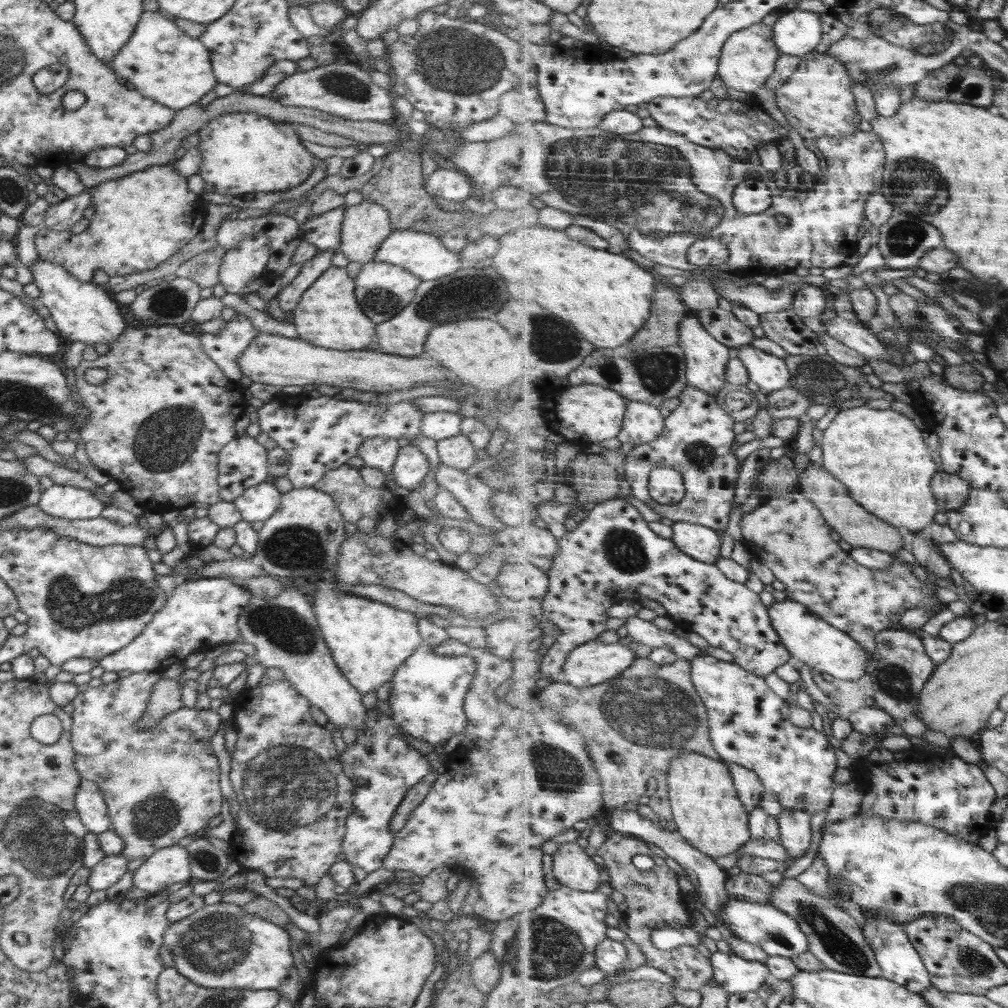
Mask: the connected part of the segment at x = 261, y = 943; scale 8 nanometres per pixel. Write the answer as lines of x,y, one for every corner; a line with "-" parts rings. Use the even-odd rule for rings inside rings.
220,901
204,905
171,924
165,930
163,944
174,955
174,968
198,986
277,990
292,1003
307,992
294,966
288,932
269,920
247,913
238,904

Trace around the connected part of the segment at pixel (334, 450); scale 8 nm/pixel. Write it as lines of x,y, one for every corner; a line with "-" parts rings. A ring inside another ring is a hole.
332,395
309,397
300,400
298,406
296,398
286,398
286,402
272,398
256,411
261,432
268,434
290,455
285,478
293,484
293,488
313,487
329,471
348,464
348,460
358,454
358,446
368,438
386,436
392,440
416,440
421,434
422,418
427,413
409,400
398,401
395,405
385,404
385,407
371,407
363,401
336,400

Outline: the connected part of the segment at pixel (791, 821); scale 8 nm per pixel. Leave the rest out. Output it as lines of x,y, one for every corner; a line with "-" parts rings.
785,808
785,812
779,820
781,825
781,844
786,848
791,856
804,858
814,844
814,824
812,818
805,811
790,811

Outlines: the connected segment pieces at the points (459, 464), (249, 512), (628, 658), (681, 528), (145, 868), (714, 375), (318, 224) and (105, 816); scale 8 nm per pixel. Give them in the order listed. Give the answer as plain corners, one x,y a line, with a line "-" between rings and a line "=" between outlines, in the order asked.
462,433
437,441
440,462
466,471
477,460
476,448
=
270,482
246,488
242,496
234,500
234,505
242,515
242,520
256,522
268,520
278,510
282,493
=
592,641
570,654
562,680
579,688
605,684
626,673
638,660
636,648
621,643
=
675,522
674,542
690,556
710,564
722,557
722,539
715,528
690,522
=
179,845
160,848
133,872
133,885
149,893
163,891
176,882
192,881
190,856
=
694,312
689,314
681,323
680,344
686,350
686,356
688,357
687,377
689,378
689,384
712,394
712,396
718,396
729,383
727,368
730,360
734,357
734,348
718,341
705,327
702,320
=
345,205
318,217
310,216
300,228
303,241
312,242
322,250
338,252
341,246
341,229
345,216
=
81,779
75,798
80,821
89,832
100,834
111,831
112,824
108,813
108,806
100,787
91,780

